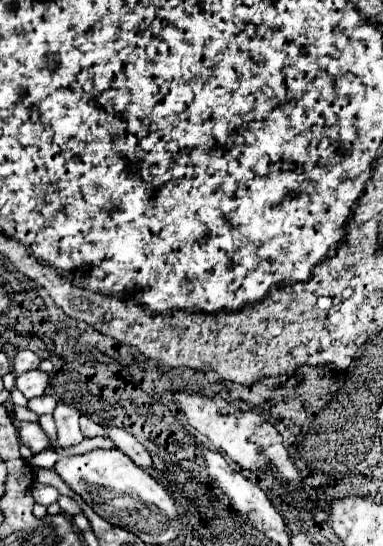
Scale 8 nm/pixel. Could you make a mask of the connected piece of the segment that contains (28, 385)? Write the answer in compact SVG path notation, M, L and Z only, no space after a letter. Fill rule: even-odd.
M28 370L16 378L16 388L30 400L42 396L48 386L48 372L42 370Z

